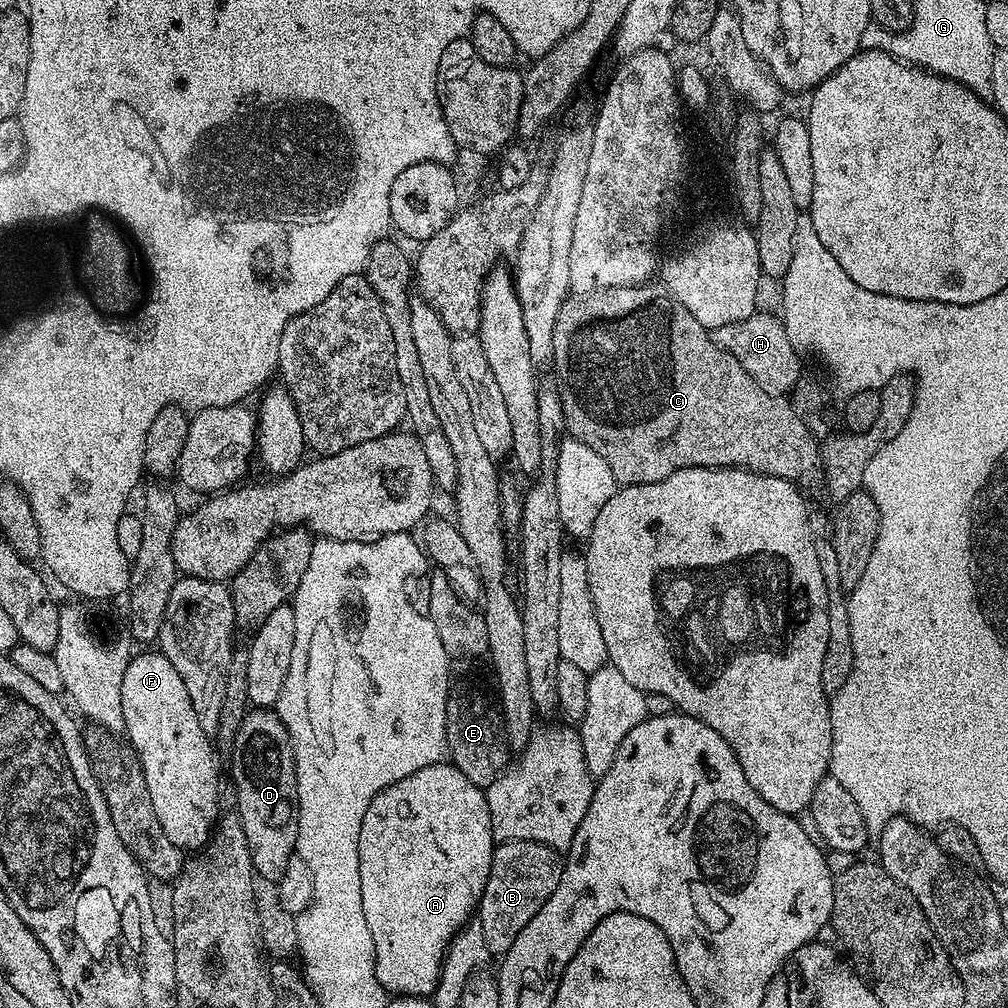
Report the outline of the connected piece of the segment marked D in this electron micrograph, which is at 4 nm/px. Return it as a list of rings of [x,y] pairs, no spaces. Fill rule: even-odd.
[[[252,710],[244,717],[242,726],[230,749],[232,755],[232,784],[236,787],[235,811],[242,818],[242,830],[246,834],[246,846],[250,850],[252,871],[264,882],[278,882],[286,874],[286,862],[297,855],[298,805],[296,802],[296,759],[292,756],[292,744],[288,741],[286,726],[272,710]]]

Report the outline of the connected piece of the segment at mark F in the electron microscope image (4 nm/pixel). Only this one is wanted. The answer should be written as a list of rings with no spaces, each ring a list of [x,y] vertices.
[[[144,650],[141,656],[133,655],[122,677],[121,704],[122,718],[124,719],[122,728],[123,731],[128,731],[129,741],[127,740],[127,743],[130,748],[130,743],[132,743],[132,748],[136,751],[137,758],[140,759],[139,771],[146,778],[146,790],[150,790],[150,802],[154,802],[154,814],[158,814],[158,822],[162,822],[162,830],[166,830],[166,838],[170,838],[170,842],[181,850],[199,850],[203,848],[212,837],[212,833],[222,815],[222,807],[220,808],[220,772],[216,769],[216,756],[212,753],[212,748],[214,749],[213,741],[202,730],[198,717],[194,714],[194,706],[190,706],[190,694],[186,694],[186,686],[182,683],[182,678],[178,678],[178,670],[174,670],[174,666],[170,666],[170,658],[160,655],[159,651],[156,650]]]

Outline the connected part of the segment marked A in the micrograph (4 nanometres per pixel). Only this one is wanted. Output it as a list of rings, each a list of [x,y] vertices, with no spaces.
[[[437,762],[434,766],[417,768],[414,774],[402,778],[402,782],[394,782],[394,786],[386,786],[372,799],[370,806],[366,806],[366,818],[362,818],[362,830],[358,834],[358,878],[362,882],[362,914],[366,914],[366,926],[370,926],[370,938],[374,942],[376,977],[385,992],[393,997],[423,996],[428,998],[433,995],[437,980],[440,979],[449,941],[473,919],[477,911],[482,894],[486,890],[486,878],[490,878],[494,847],[490,810],[484,793],[485,789],[470,782],[470,779],[466,778],[451,762]]]

